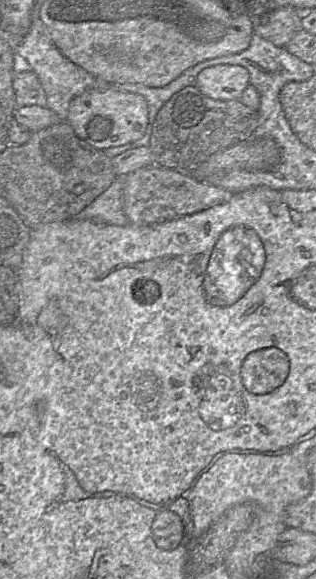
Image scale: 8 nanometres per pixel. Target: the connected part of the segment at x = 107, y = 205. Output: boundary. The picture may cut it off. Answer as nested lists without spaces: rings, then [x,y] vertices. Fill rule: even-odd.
[[[117,177],[111,185],[94,199],[75,218],[89,219],[109,225],[129,224],[123,208],[123,183]]]

